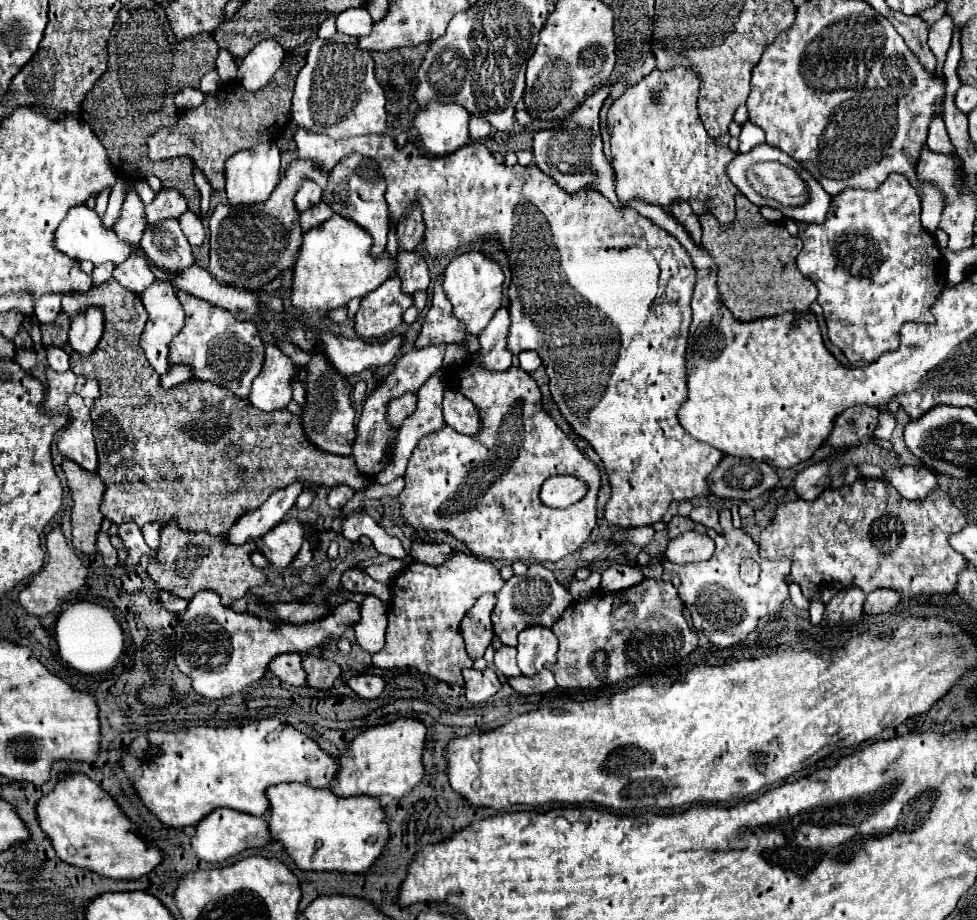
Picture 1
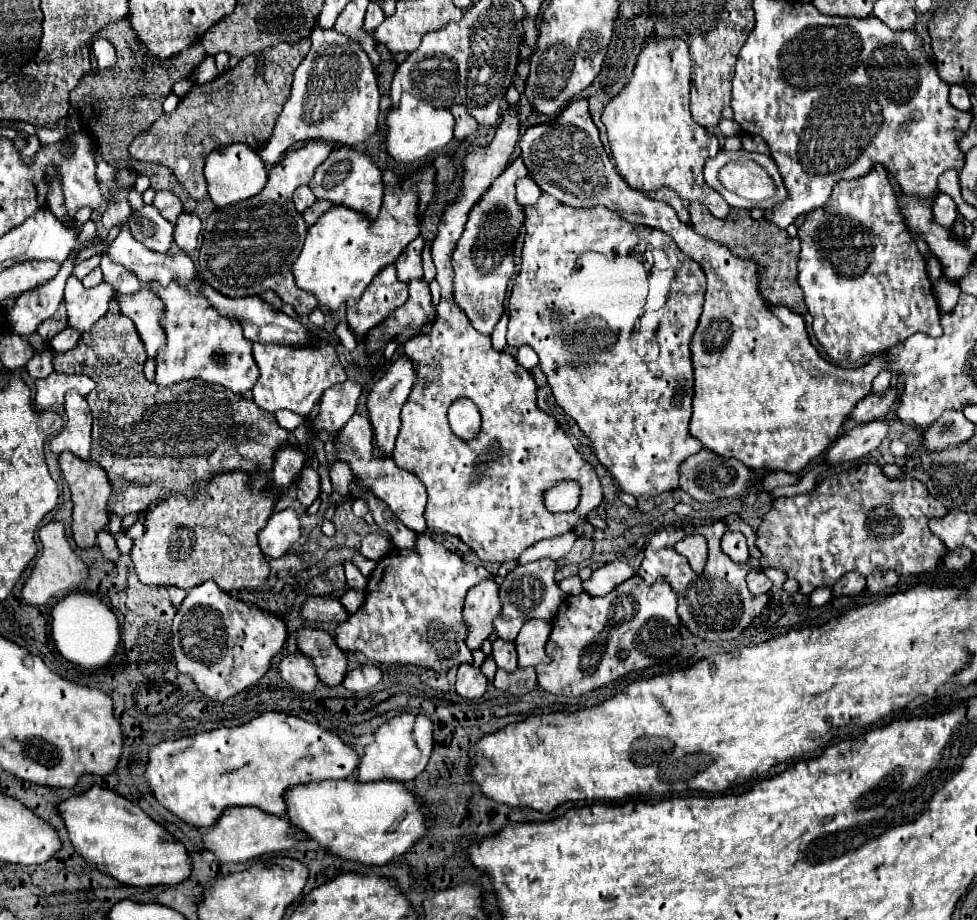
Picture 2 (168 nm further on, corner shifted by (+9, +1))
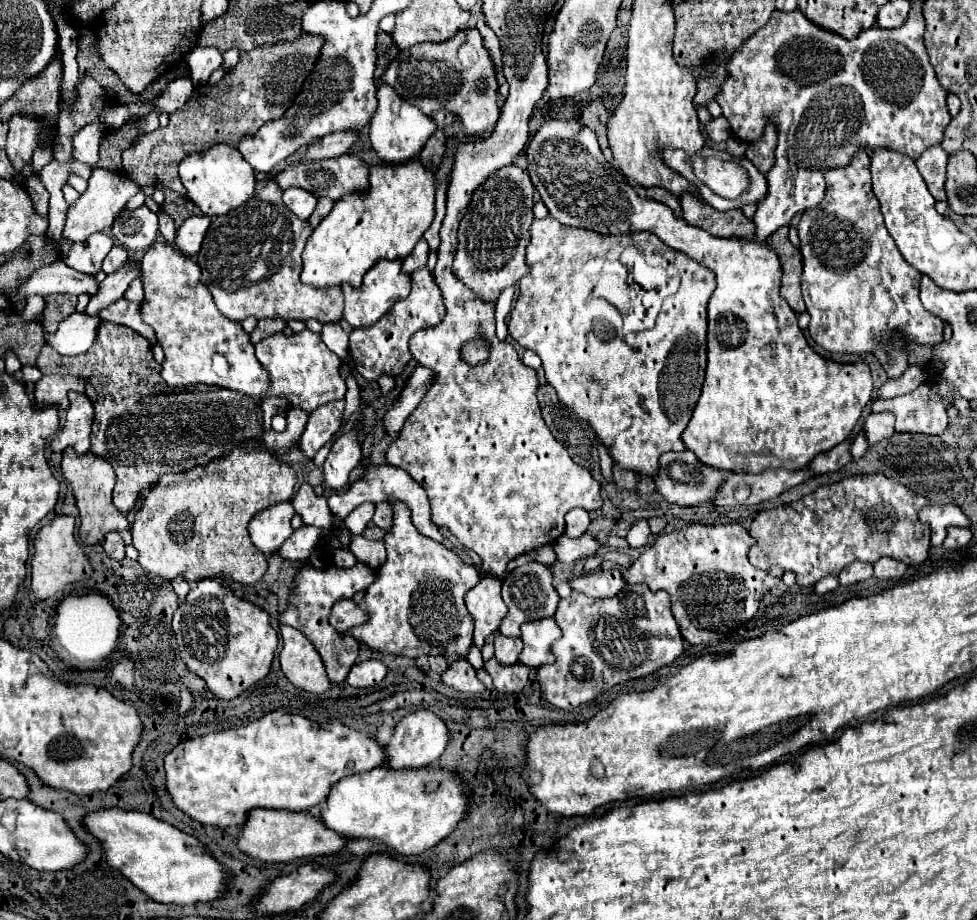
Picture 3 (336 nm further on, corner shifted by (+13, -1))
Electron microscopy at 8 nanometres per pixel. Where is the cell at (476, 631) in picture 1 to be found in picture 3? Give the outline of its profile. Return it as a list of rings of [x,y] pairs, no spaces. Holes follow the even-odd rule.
[[[491,574],[483,576],[479,584],[465,594],[465,602],[475,622],[473,646],[481,648],[485,638],[499,628],[499,622],[507,614],[507,606],[501,598],[501,582]]]

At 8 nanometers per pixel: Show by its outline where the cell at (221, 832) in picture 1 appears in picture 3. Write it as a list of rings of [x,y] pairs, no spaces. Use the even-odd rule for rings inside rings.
[[[255,808],[249,812],[241,832],[235,838],[235,844],[241,852],[245,852],[251,858],[265,862],[289,862],[295,858],[335,854],[345,846],[345,838],[337,836],[337,832],[329,832],[317,818],[305,812],[293,814],[293,812]]]

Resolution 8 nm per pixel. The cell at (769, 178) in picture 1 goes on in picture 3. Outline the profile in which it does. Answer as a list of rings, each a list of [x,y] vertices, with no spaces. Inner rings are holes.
[[[695,156],[691,164],[695,176],[723,198],[739,198],[751,184],[747,170],[737,162]]]

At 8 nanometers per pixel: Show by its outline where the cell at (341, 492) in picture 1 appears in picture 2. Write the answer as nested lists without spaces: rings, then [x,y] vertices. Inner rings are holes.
[[[335,460],[331,464],[331,484],[333,484],[333,490],[341,496],[349,496],[349,484],[353,480],[353,474],[351,474],[351,468],[347,462],[343,460]]]

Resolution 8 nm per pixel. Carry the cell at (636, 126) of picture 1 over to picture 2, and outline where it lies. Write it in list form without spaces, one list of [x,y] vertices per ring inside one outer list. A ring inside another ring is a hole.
[[[683,38],[645,40],[633,78],[603,110],[611,152],[619,174],[633,190],[673,188],[685,202],[701,202],[717,218],[729,214],[729,204],[703,180],[703,164],[719,152],[715,134],[701,128],[689,112],[691,60]]]

